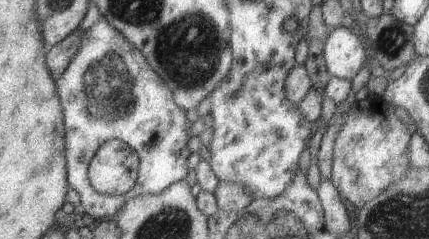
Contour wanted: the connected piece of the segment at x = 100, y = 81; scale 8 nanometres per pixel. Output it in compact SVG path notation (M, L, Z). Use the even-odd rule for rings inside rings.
M101 16L90 30L82 36L79 53L72 59L69 69L56 80L58 92L61 92L62 106L66 123L66 156L68 158L68 182L79 195L84 212L97 221L113 219L119 210L133 198L140 195L160 194L173 184L187 178L189 172L189 140L191 124L186 110L177 105L172 89L155 72L144 53L136 48L127 37L114 28ZM112 139L123 140L140 157L140 176L136 186L121 195L99 194L89 180L89 162L93 156Z

